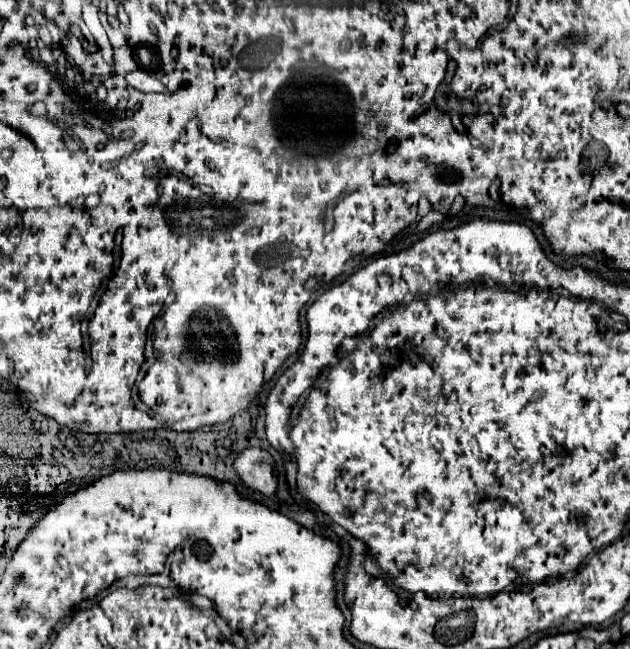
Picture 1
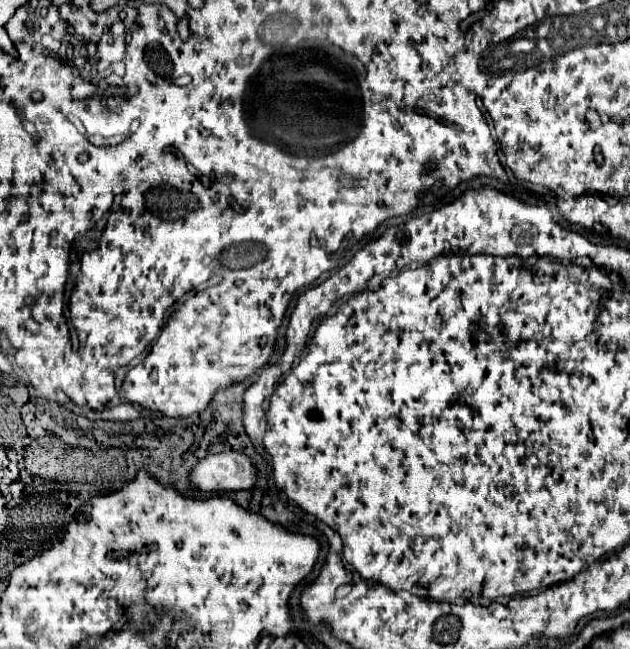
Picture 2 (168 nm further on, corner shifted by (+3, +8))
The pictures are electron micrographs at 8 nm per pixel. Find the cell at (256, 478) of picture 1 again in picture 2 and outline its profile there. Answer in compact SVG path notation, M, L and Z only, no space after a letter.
M221 452L209 454L203 458L191 478L199 490L205 492L235 492L235 490L249 490L255 486L259 470L255 462L243 452Z

